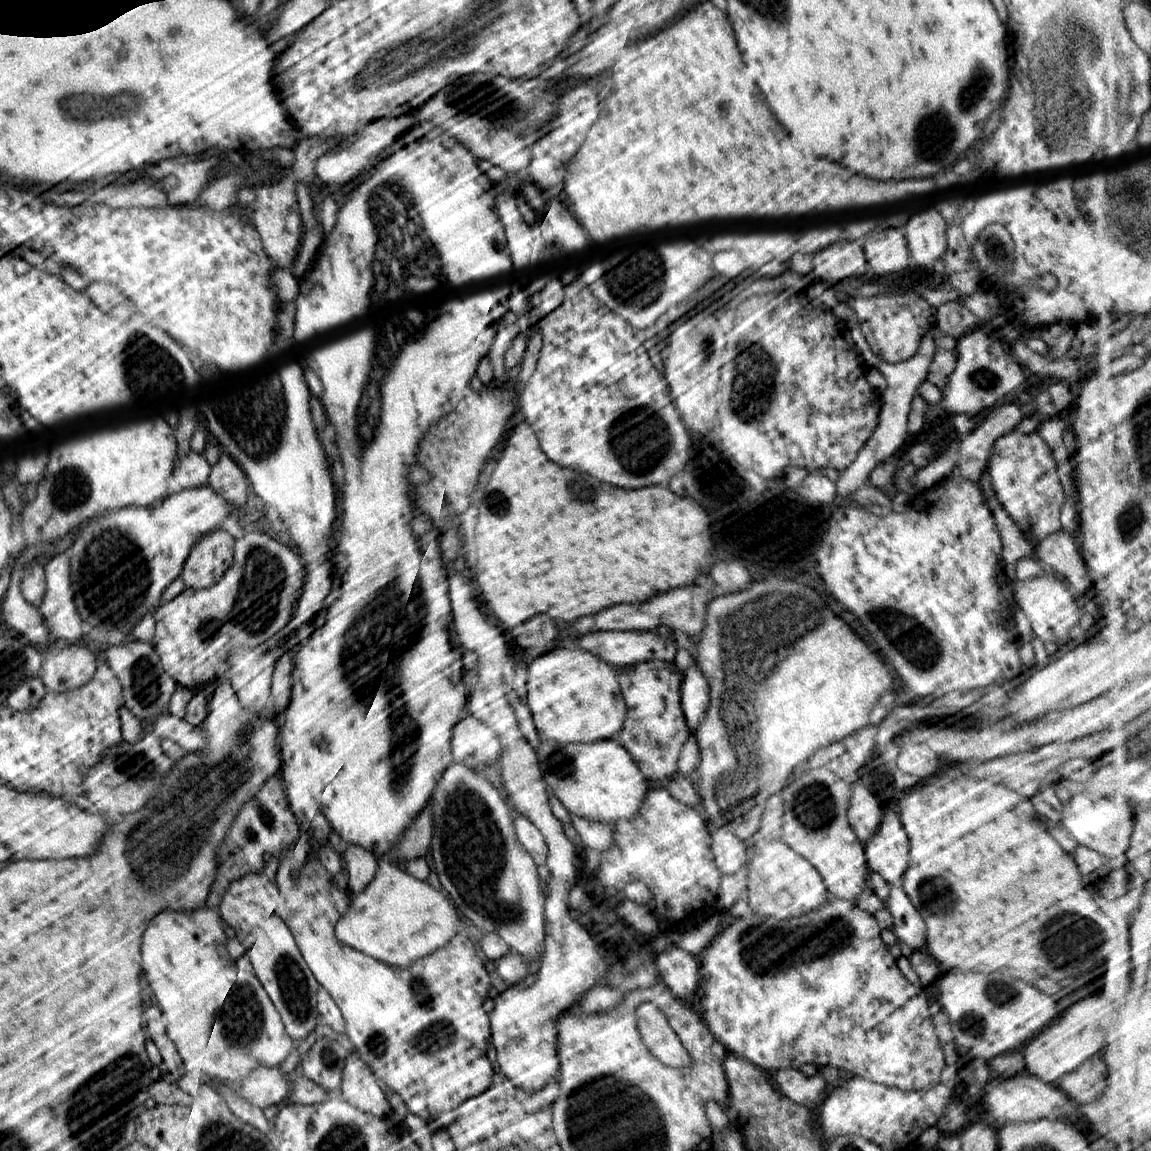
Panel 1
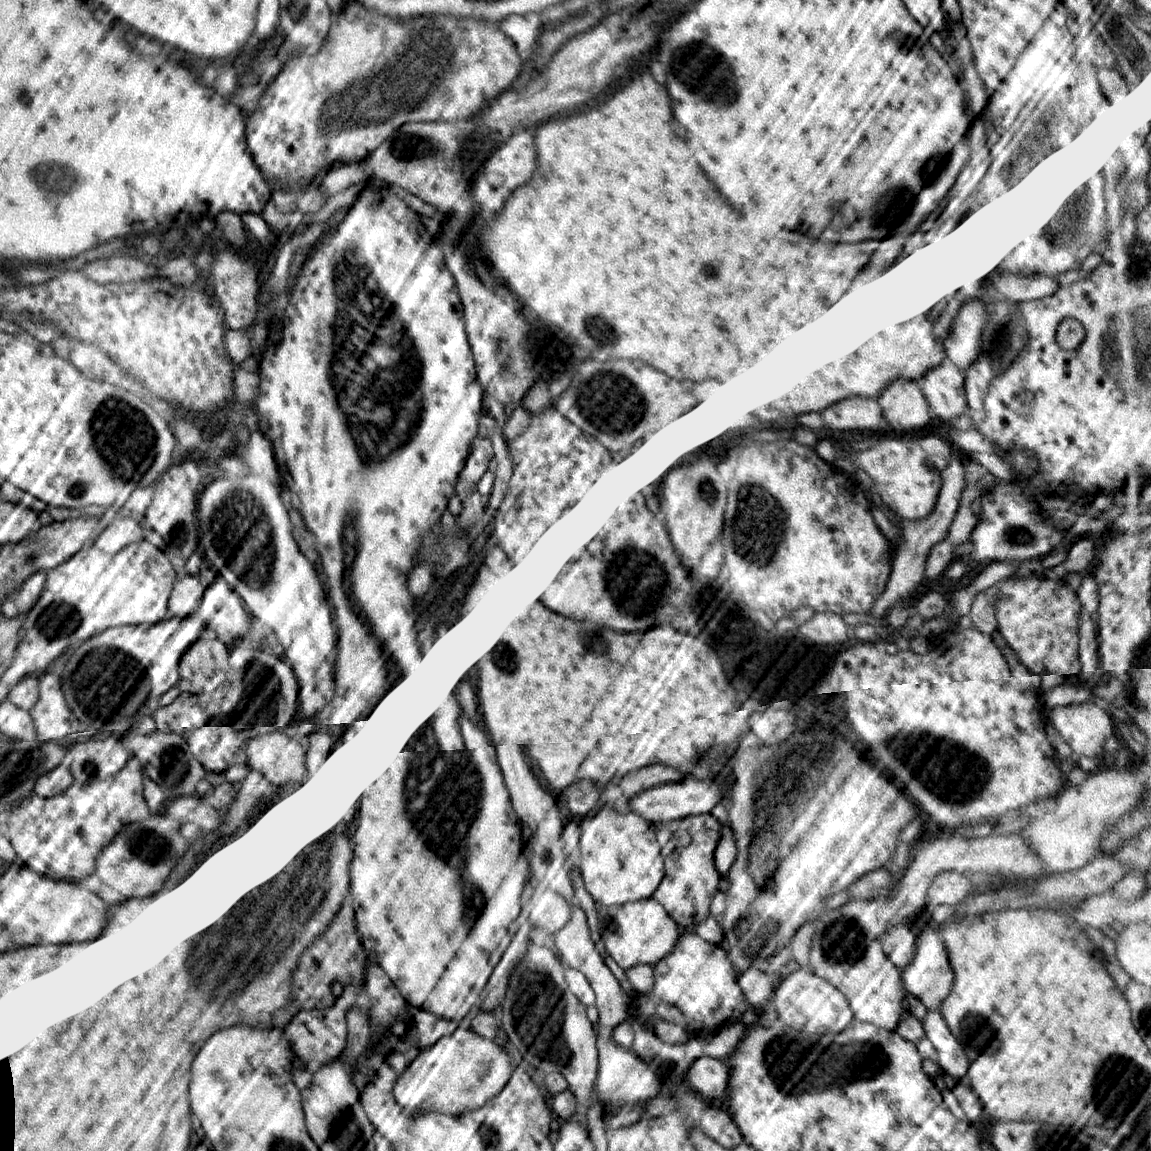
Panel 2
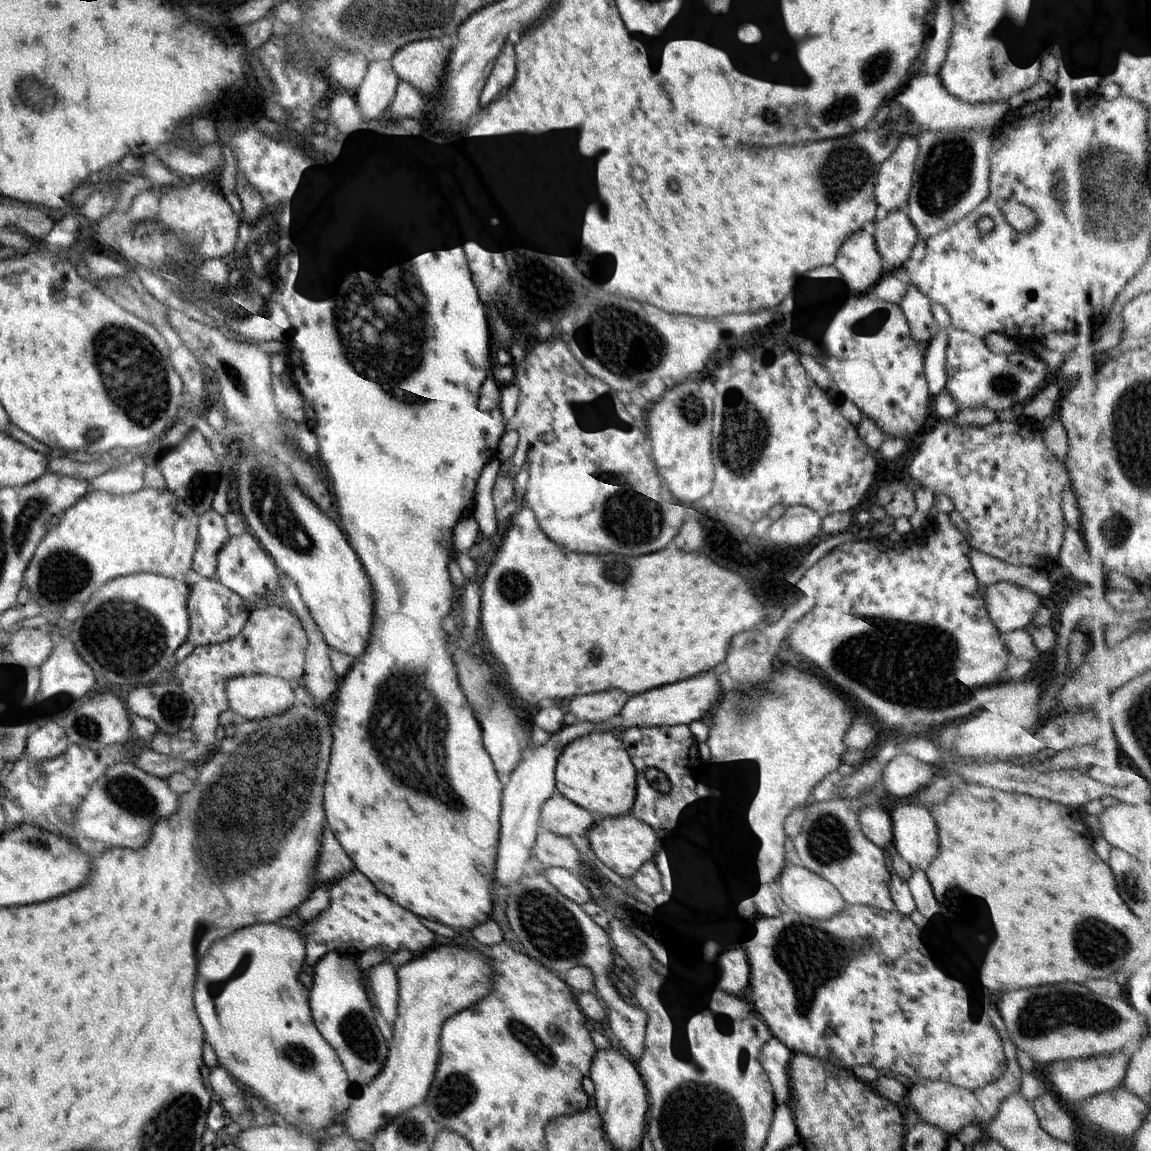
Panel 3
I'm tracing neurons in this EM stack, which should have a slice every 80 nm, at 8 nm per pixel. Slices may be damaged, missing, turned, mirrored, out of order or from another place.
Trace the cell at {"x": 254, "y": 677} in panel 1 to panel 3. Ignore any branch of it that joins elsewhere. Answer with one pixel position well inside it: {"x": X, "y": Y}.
{"x": 254, "y": 697}

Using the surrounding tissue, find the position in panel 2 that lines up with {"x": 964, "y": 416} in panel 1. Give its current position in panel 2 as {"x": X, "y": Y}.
{"x": 984, "y": 570}

